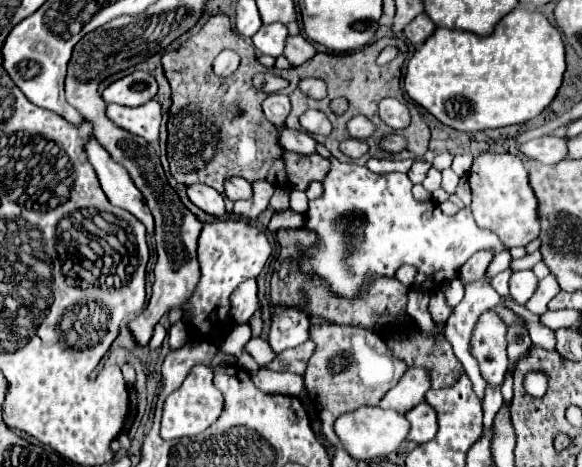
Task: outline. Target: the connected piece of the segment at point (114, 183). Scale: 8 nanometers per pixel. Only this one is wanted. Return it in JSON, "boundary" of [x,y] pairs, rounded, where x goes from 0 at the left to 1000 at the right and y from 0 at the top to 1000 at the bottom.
{"boundary":[[[151,293],[144,319],[148,319],[151,345],[162,358],[165,375],[172,383],[172,396],[175,396],[182,422],[189,426],[189,435],[223,452],[230,465],[237,465],[251,482],[251,495],[261,499],[265,469],[258,460],[258,448],[247,435],[244,413],[237,409],[237,400],[223,383],[220,366],[206,349],[192,345],[186,323],[175,319],[175,310],[162,293]]]}

